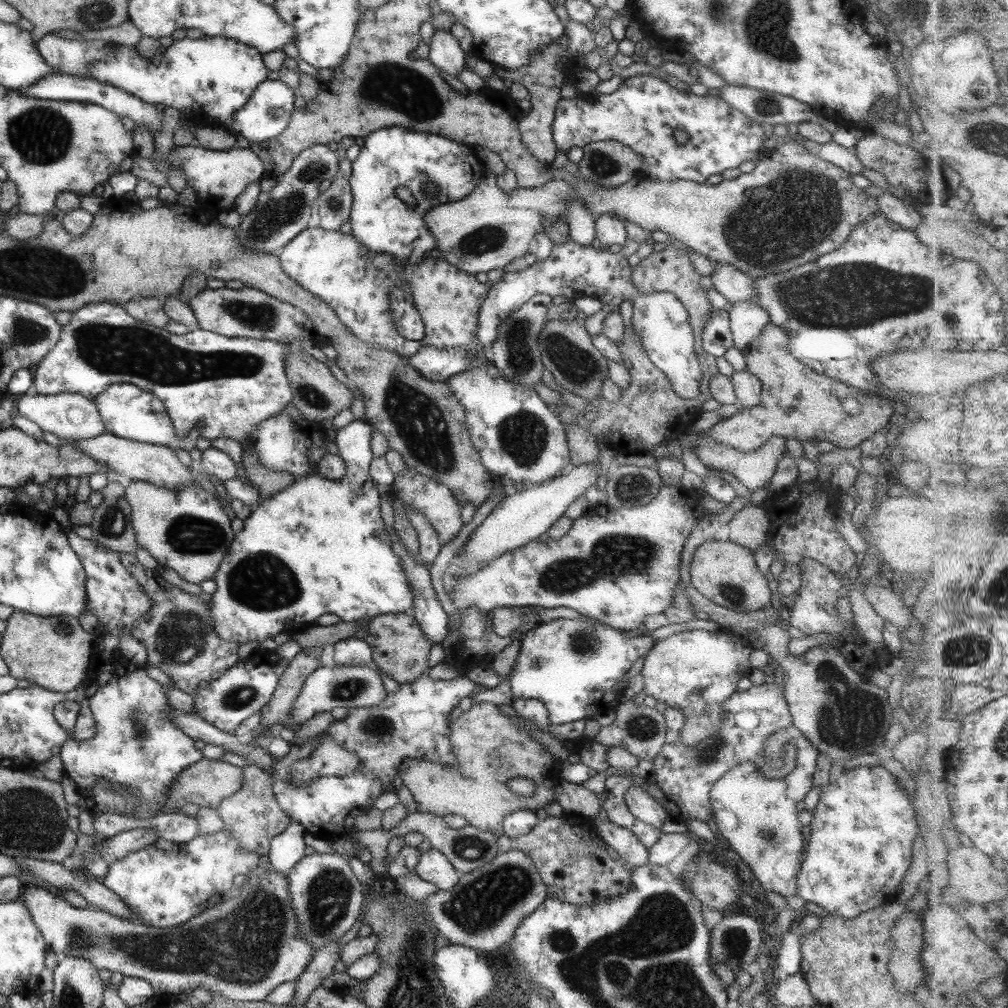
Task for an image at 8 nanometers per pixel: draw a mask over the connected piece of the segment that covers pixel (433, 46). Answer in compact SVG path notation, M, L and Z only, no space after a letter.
M437 29L429 39L429 50L426 56L433 67L450 76L457 76L464 67L465 54L459 47L458 40L450 32Z

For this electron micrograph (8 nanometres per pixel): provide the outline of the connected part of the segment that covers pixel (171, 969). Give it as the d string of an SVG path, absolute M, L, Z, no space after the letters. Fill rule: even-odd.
M265 854L260 856L258 865L245 874L237 897L227 896L215 906L172 927L153 928L142 922L133 922L97 909L77 909L55 891L36 884L23 883L19 897L24 901L33 924L39 929L40 935L53 953L84 958L97 970L110 970L127 977L142 978L150 984L154 995L176 997L180 993L189 994L194 988L203 987L211 995L228 1000L264 1001L278 984L295 981L311 960L310 944L307 944L296 930L296 918L290 908L286 877L272 868Z

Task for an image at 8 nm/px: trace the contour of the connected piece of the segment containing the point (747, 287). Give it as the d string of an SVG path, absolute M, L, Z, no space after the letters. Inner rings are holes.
M716 262L710 278L713 284L712 288L717 290L730 306L738 302L752 302L756 296L754 278L738 271L730 264Z

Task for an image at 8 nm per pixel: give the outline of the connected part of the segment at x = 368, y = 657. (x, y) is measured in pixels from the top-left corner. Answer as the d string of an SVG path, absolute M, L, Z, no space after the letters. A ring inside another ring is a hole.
M354 636L346 639L341 639L337 641L335 644L333 644L332 658L335 666L373 666L373 668L375 668L375 670L378 670L379 672L379 669L377 669L377 666L373 664L372 653L371 653L371 650L369 650L369 646L367 646L367 643L363 639L357 639Z

